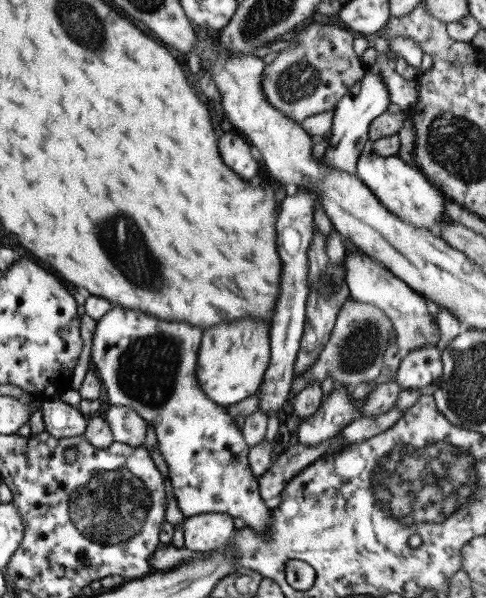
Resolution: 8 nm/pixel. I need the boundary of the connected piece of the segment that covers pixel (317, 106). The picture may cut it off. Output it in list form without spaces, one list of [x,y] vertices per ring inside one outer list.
[[[315,19],[300,26],[286,37],[288,40],[297,39],[295,45],[281,49],[277,52],[275,59],[265,65],[262,70],[260,82],[261,90],[265,100],[277,111],[285,114],[287,119],[301,124],[307,117],[325,111],[333,111],[337,101],[345,95],[348,90],[363,78],[366,68],[361,64],[357,55],[351,47],[355,34],[338,23]]]

